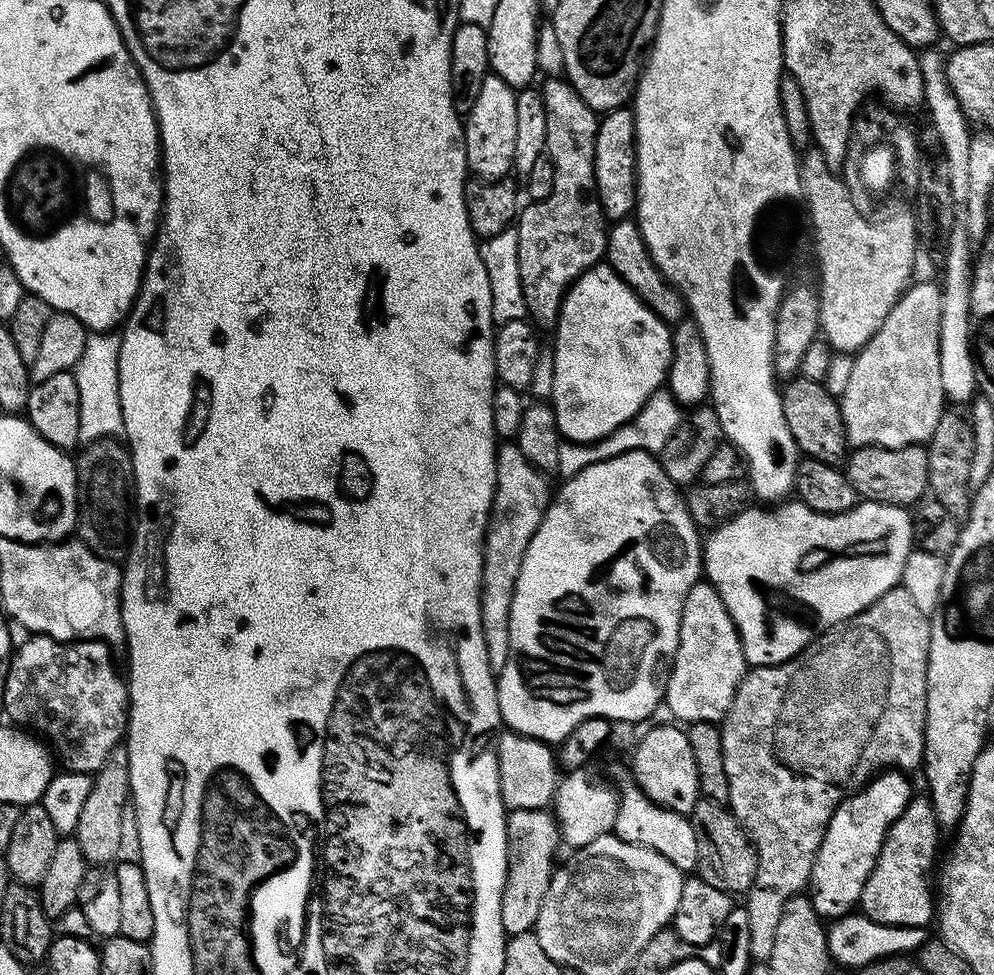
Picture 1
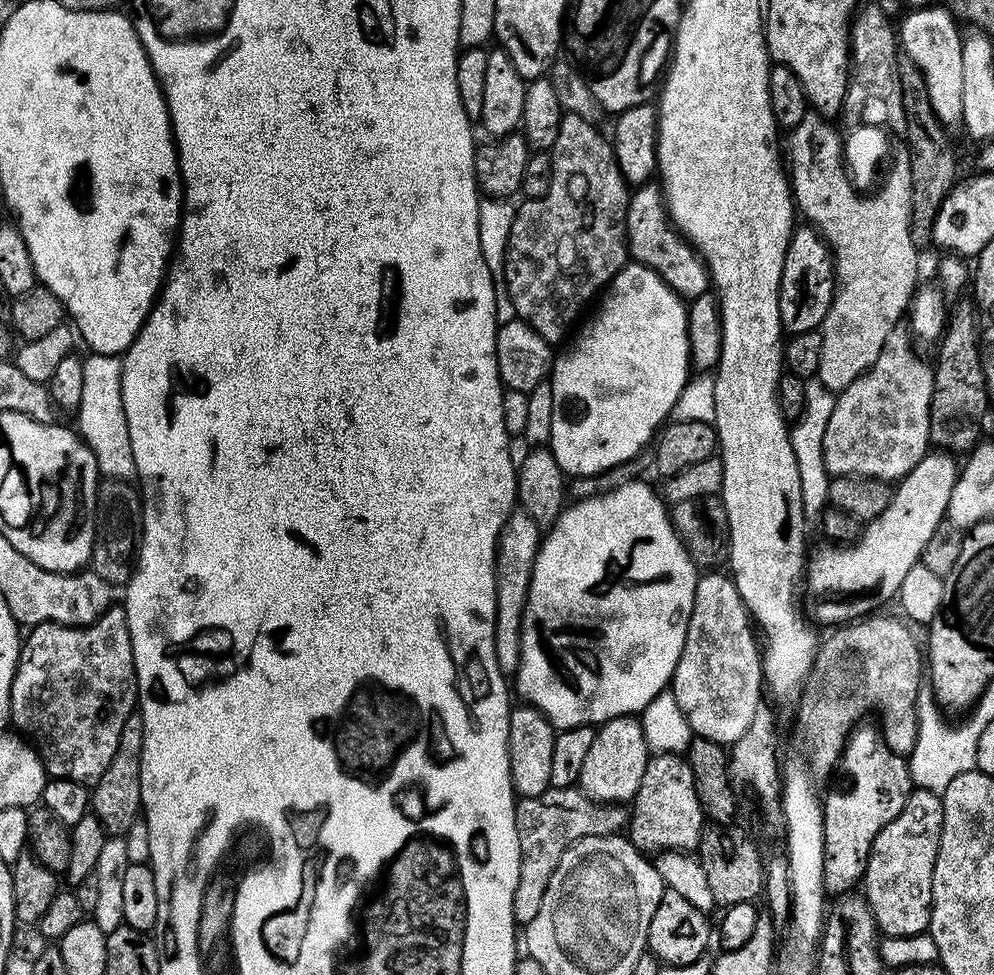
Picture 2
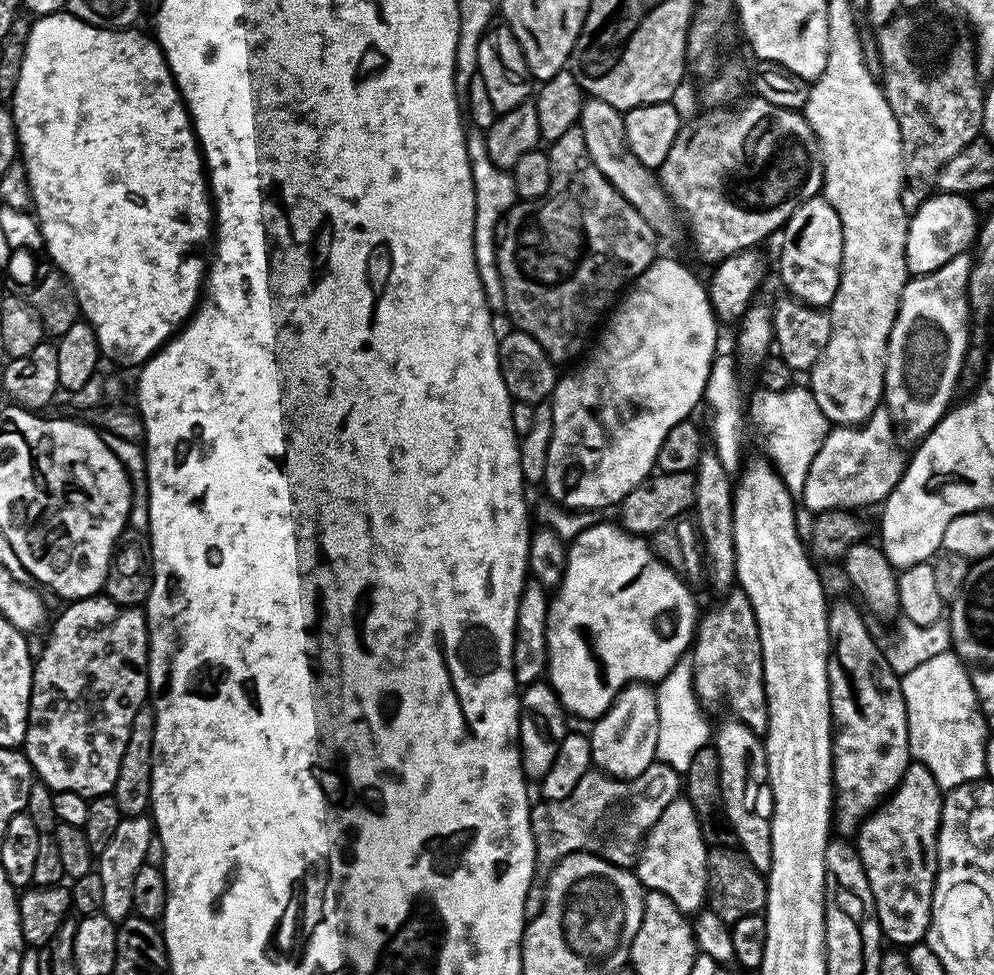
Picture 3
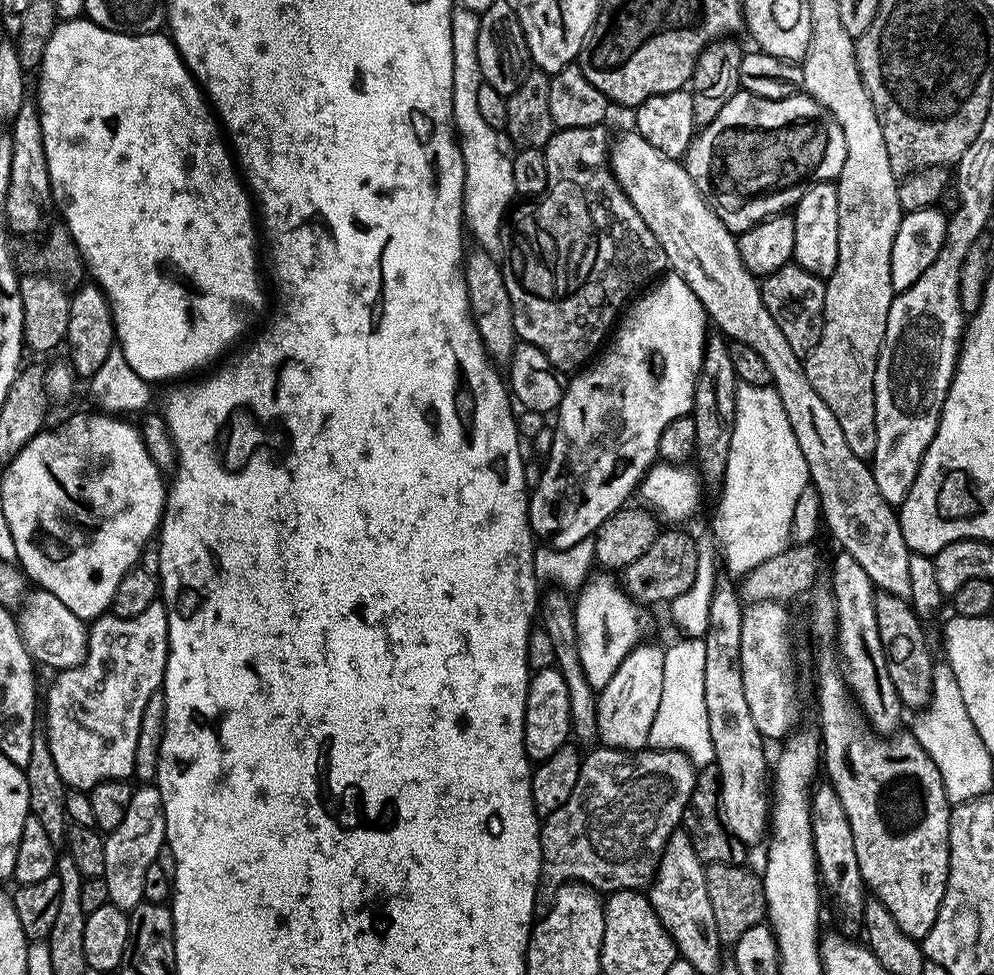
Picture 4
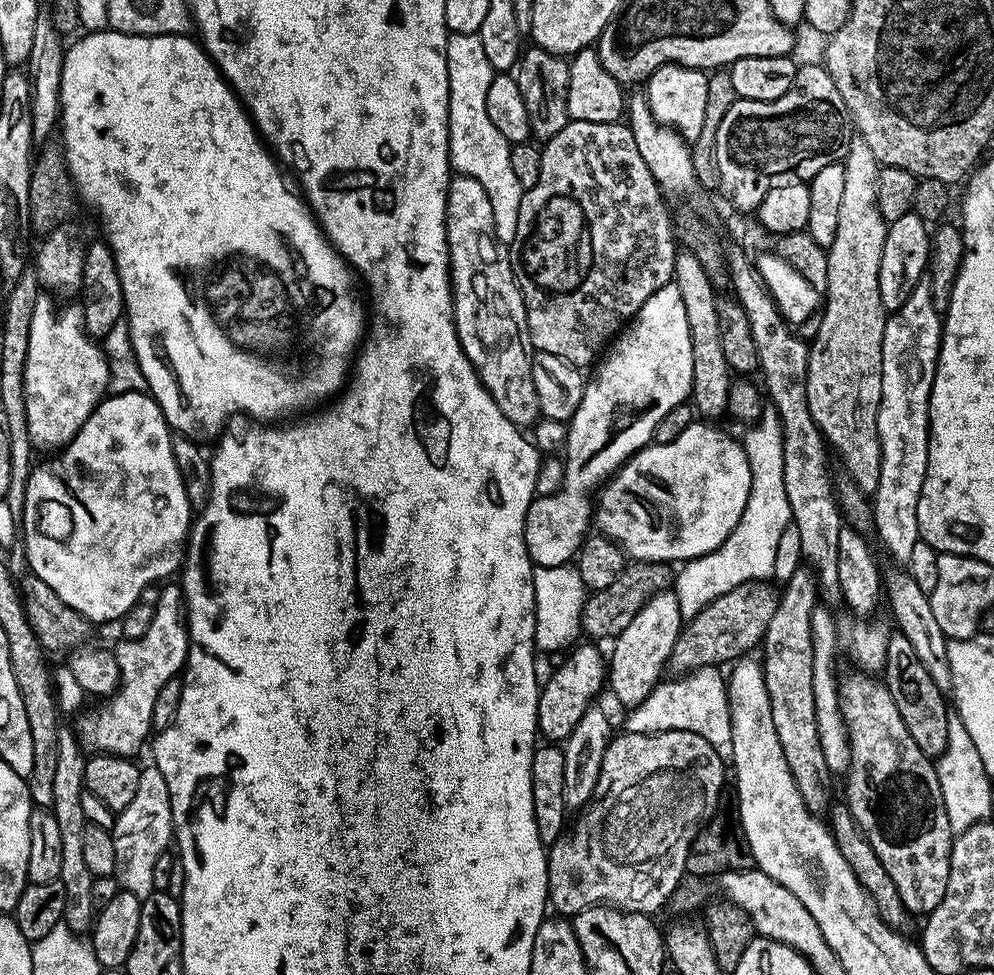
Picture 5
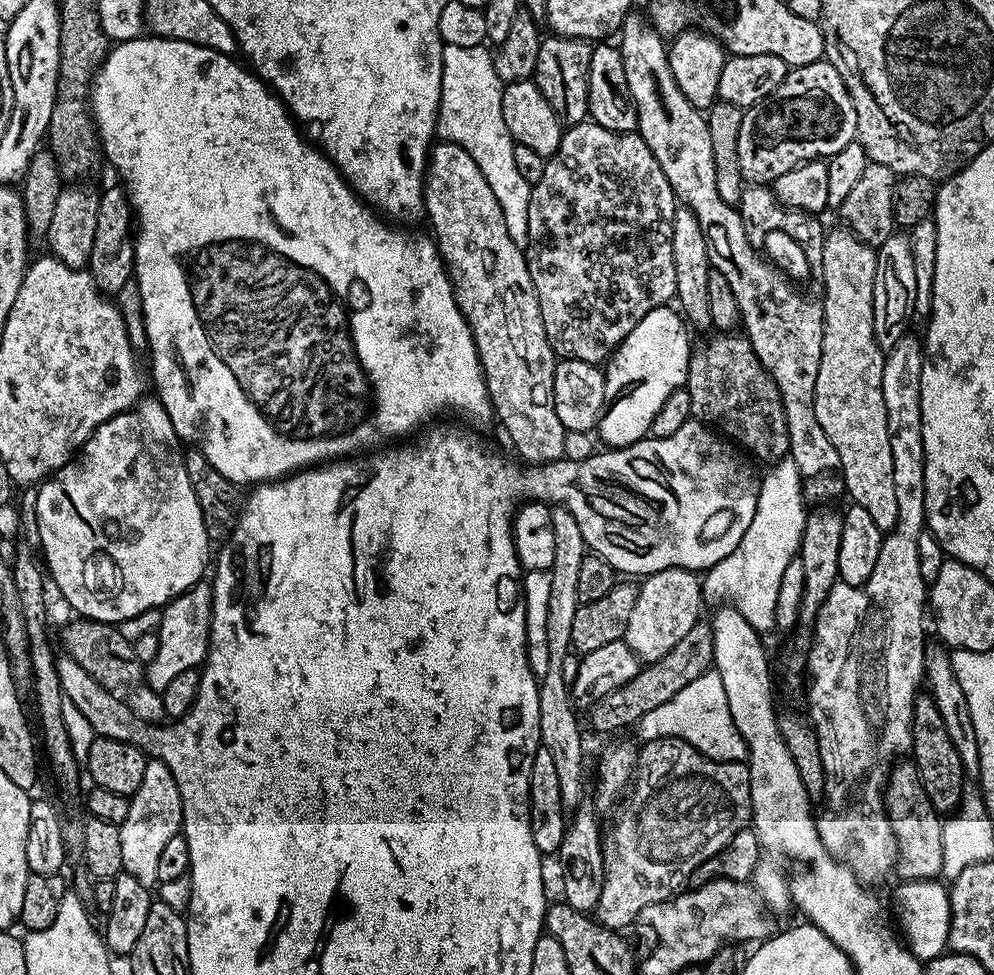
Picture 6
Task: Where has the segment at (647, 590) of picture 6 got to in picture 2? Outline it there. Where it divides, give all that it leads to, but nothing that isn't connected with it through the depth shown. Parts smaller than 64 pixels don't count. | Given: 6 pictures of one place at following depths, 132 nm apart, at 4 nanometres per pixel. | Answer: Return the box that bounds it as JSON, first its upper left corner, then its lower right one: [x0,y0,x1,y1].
[579,715,649,804]

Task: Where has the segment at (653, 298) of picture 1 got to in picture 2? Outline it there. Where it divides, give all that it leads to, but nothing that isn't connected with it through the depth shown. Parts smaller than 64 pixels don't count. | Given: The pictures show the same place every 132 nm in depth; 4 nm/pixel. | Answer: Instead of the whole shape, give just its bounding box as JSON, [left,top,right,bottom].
[626,182,709,302]

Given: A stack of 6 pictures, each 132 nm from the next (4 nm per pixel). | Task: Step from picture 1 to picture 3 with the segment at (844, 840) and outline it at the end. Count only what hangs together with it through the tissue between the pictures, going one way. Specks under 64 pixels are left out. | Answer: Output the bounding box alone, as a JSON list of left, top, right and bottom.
[828,599,910,838]

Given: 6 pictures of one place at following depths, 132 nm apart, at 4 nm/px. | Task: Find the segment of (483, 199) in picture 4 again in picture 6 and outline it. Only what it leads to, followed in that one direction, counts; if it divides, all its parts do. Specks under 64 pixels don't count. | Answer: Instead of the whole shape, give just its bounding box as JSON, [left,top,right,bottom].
[438,44,532,246]

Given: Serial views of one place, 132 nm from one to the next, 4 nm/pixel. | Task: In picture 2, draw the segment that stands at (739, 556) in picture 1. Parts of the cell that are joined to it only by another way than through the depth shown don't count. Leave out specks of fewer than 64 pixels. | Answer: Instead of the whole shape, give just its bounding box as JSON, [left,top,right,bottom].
[806,450,958,626]

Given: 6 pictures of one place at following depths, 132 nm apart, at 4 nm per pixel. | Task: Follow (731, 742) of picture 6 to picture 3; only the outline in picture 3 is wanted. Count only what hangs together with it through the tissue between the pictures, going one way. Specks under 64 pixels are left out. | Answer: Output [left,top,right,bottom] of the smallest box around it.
[655,659,710,773]

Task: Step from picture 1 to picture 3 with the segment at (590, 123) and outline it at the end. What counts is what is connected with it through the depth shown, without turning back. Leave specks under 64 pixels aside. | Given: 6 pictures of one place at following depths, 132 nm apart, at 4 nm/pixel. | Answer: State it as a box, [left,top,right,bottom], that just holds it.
[496,126,658,362]

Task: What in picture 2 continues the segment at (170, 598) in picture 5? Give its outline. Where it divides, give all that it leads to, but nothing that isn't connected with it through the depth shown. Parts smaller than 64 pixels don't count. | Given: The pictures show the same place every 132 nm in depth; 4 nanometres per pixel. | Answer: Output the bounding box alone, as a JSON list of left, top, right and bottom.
[10,606,138,785]

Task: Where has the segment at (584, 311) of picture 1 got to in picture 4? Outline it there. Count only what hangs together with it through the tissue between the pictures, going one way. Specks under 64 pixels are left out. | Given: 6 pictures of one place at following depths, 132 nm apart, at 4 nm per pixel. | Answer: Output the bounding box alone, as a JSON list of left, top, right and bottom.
[528,274,710,548]

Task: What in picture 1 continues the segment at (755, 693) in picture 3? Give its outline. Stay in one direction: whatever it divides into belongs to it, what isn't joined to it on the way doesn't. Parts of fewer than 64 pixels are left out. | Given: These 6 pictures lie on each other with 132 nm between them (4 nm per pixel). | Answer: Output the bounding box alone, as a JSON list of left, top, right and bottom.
[666,580,750,722]

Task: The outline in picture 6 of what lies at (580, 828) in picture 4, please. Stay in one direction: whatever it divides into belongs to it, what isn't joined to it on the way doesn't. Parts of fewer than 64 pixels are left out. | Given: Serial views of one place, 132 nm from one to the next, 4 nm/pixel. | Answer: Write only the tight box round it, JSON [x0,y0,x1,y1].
[594,736,752,930]

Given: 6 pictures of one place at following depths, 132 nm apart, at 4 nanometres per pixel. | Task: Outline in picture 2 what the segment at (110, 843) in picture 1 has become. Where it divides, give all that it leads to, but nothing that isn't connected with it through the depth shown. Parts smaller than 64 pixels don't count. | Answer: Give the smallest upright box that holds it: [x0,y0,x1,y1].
[90,714,144,837]

